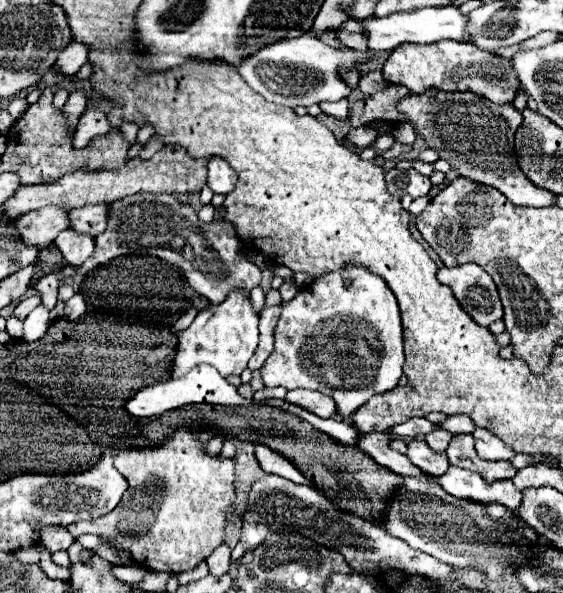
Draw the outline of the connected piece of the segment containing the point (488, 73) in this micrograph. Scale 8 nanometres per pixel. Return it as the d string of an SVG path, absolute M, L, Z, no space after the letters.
M440 40L436 44L402 44L388 56L384 64L384 78L390 84L406 86L414 94L424 94L430 88L440 92L472 92L494 104L510 104L522 90L512 68L512 60L456 40Z

